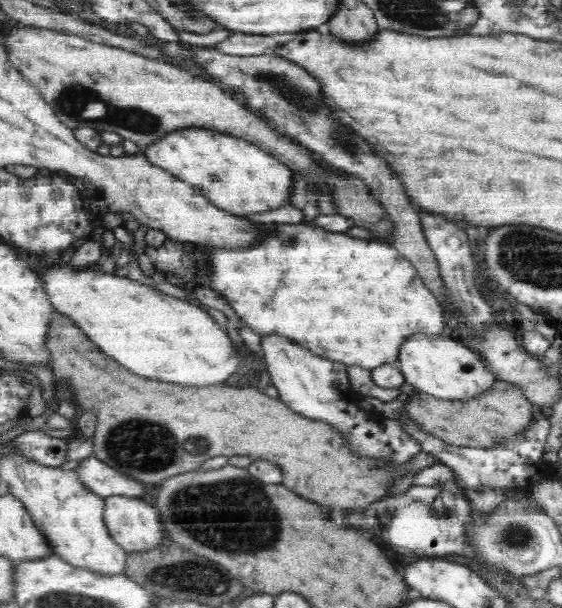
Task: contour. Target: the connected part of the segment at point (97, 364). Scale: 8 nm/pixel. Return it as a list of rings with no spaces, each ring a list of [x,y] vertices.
[[[53,311],[53,320],[49,322],[49,340],[47,340],[47,348],[49,348],[49,354],[51,354],[51,360],[49,360],[49,368],[53,370],[53,376],[57,382],[59,380],[67,380],[68,386],[70,386],[73,392],[73,398],[75,406],[81,406],[83,412],[92,412],[96,416],[95,430],[92,436],[92,441],[94,442],[94,452],[93,456],[97,457],[99,460],[104,461],[111,468],[117,469],[117,472],[124,473],[125,476],[133,478],[135,481],[140,481],[145,485],[161,484],[166,479],[171,478],[175,475],[180,475],[183,473],[191,472],[200,468],[200,466],[213,458],[214,456],[228,456],[232,457],[235,455],[239,456],[249,456],[254,460],[267,460],[271,464],[277,465],[284,474],[285,487],[311,502],[319,502],[323,506],[333,506],[333,508],[340,508],[340,510],[345,510],[345,508],[365,508],[369,504],[379,501],[388,494],[388,488],[392,486],[396,480],[400,479],[400,476],[409,476],[409,472],[419,472],[422,468],[427,468],[432,464],[438,462],[435,455],[431,455],[428,452],[421,451],[412,460],[407,461],[406,464],[401,464],[395,467],[394,472],[390,471],[390,463],[383,460],[375,460],[373,457],[363,457],[355,451],[355,449],[348,448],[347,436],[348,433],[340,432],[337,428],[332,428],[332,425],[325,420],[311,420],[307,416],[301,416],[293,412],[291,408],[288,407],[280,399],[273,399],[265,393],[261,393],[257,388],[233,388],[233,386],[186,386],[175,383],[166,383],[158,380],[149,380],[147,377],[139,376],[138,374],[133,374],[129,372],[127,368],[123,368],[122,364],[115,362],[111,356],[99,352],[99,348],[71,322],[67,320],[65,316],[61,316],[58,312]]]

